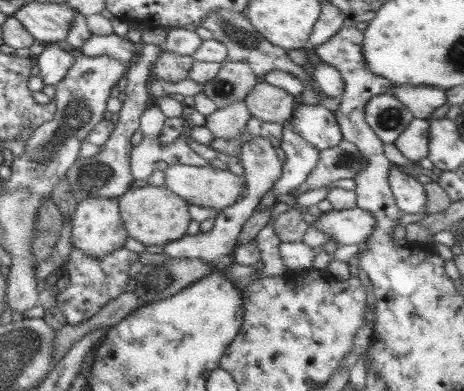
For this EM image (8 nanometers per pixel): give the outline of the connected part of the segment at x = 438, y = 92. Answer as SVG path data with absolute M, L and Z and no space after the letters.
M393 86L392 95L404 103L413 117L427 119L440 106L446 104L446 91L434 86Z

